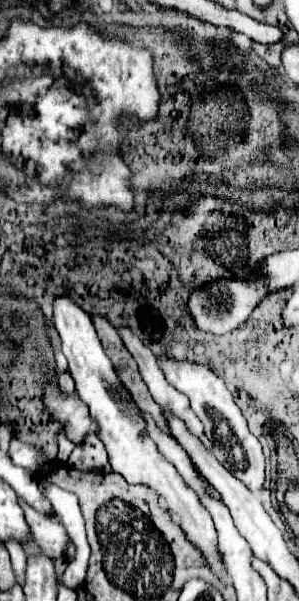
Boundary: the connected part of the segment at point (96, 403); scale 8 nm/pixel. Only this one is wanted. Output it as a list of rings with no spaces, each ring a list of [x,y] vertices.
[[[58,296],[54,298],[54,326],[62,338],[62,352],[68,358],[68,366],[70,372],[76,380],[76,392],[78,396],[90,406],[90,412],[94,414],[94,420],[98,420],[100,426],[100,440],[104,442],[106,450],[108,450],[108,458],[110,458],[110,466],[114,472],[122,474],[128,482],[140,482],[146,484],[150,488],[154,488],[160,498],[168,504],[168,508],[178,516],[180,520],[180,528],[184,530],[186,538],[196,544],[208,566],[218,572],[224,574],[222,568],[222,560],[218,556],[218,550],[214,548],[214,540],[216,540],[216,532],[214,532],[214,524],[210,520],[210,514],[206,512],[206,508],[202,508],[202,504],[198,502],[198,496],[194,494],[194,490],[186,488],[184,480],[178,478],[178,472],[174,470],[174,466],[166,460],[162,460],[162,456],[158,456],[158,452],[154,450],[152,440],[142,440],[140,432],[144,428],[142,420],[136,414],[136,408],[130,408],[130,414],[122,414],[112,398],[112,390],[118,390],[122,394],[122,398],[128,402],[130,394],[126,392],[126,388],[120,384],[118,376],[114,374],[114,366],[108,360],[108,356],[104,354],[100,340],[96,336],[96,330],[92,326],[90,316],[68,296]]]

